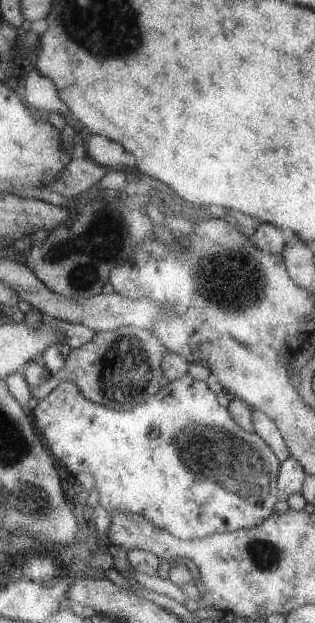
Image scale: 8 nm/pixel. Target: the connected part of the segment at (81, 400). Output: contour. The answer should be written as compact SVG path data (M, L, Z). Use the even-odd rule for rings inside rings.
M188 373L186 376L182 378L176 379L175 381L168 381L168 383L162 388L157 395L154 395L152 399L149 400L148 403L144 403L142 406L134 409L133 411L119 411L118 409L111 409L109 406L104 406L100 403L94 402L90 400L89 397L85 395L83 392L83 388L76 381L65 380L62 384L58 385L58 388L54 390L53 393L50 393L43 401L36 406L33 410L32 414L35 416L35 419L38 423L39 431L42 431L43 439L49 444L50 450L54 452L56 458L58 458L59 462L63 464L67 468L67 470L73 475L76 476L78 474L84 474L84 472L88 472L91 474L97 484L96 488L99 491L101 496L100 504L104 506L110 513L121 513L124 511L127 514L137 514L146 515L151 521L156 523L160 528L166 529L170 531L174 536L177 536L181 539L203 539L209 537L210 535L216 535L218 533L228 533L234 532L234 530L239 531L240 529L251 529L252 527L260 526L265 523L265 520L268 520L272 515L276 512L276 506L278 506L278 502L280 502L281 497L279 496L279 476L281 475L281 466L282 461L281 457L277 455L277 452L274 452L274 449L262 438L262 436L258 435L256 432L248 432L245 428L242 428L241 424L238 424L233 412L230 412L229 408L226 408L226 405L221 403L219 398L219 393L216 394L210 386L208 386L208 382L200 382L200 380L196 379L195 376L190 376Z

